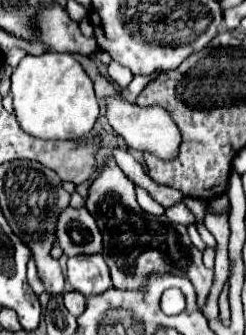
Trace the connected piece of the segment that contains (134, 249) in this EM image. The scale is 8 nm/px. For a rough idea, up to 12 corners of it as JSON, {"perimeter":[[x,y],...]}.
{"perimeter":[[107,160],[85,206],[115,288],[153,270],[187,276],[199,308],[213,284],[187,228],[151,216]]}

